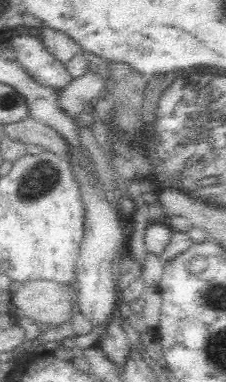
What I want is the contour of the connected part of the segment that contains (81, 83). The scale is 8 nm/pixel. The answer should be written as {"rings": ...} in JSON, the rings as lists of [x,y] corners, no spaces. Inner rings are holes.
{"rings":[[[87,70],[60,90],[60,107],[66,115],[76,119],[79,113],[88,110],[92,100],[100,98],[100,94],[107,90],[107,84],[107,76]]]}

